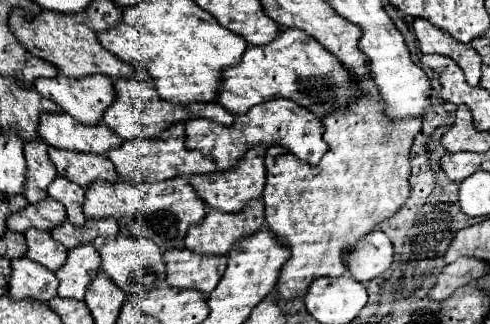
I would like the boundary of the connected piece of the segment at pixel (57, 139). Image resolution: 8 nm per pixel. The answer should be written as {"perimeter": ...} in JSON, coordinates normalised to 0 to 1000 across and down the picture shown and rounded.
{"perimeter":[[[120,346],[120,358],[88,358],[88,370],[80,370],[80,420],[112,457],[149,469],[218,475],[227,457],[251,444],[251,432],[214,383],[169,389],[133,346]]]}

